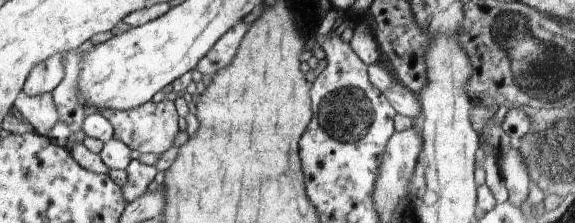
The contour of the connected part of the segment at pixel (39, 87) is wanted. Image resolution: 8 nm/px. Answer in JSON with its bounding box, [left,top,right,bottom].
[23,52,66,97]

